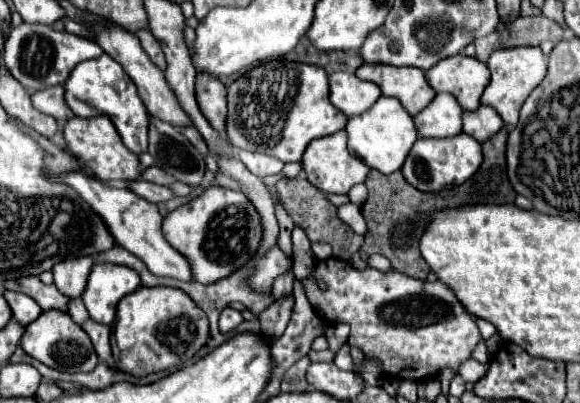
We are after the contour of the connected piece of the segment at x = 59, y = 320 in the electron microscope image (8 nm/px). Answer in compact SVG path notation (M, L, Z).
M45 311L39 315L39 319L35 319L35 323L25 327L23 349L27 355L35 357L37 361L45 363L47 367L53 367L59 371L69 371L69 373L93 371L99 361L85 331L71 319L69 313L63 313L63 311Z

